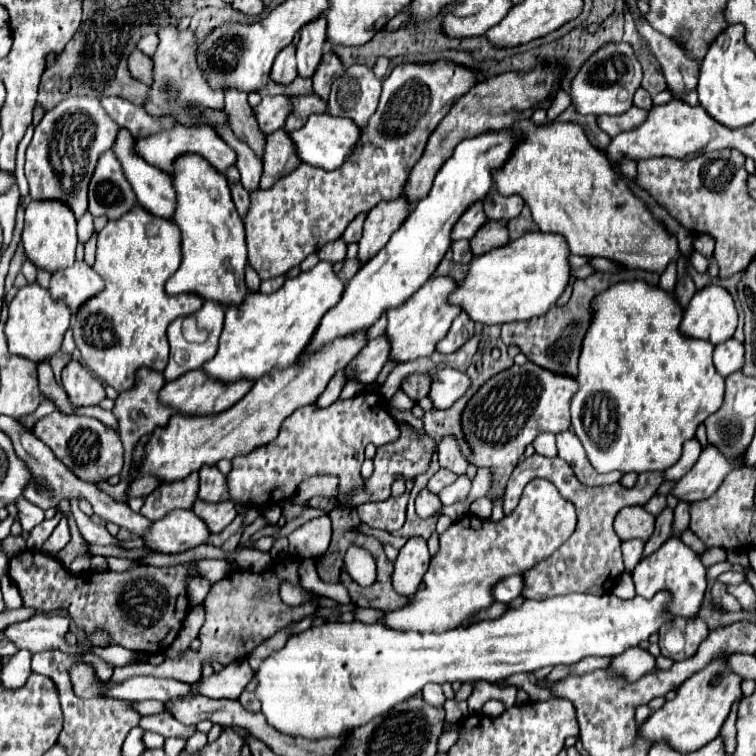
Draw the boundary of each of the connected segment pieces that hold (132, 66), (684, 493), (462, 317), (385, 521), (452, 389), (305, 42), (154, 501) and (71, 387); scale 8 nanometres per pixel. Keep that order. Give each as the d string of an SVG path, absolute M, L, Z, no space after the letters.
M132 50L128 54L128 72L132 78L148 84L152 82L152 60L144 56L140 50Z
M708 446L700 454L694 468L680 482L674 484L670 494L684 502L704 500L704 498L712 496L716 492L716 488L722 484L724 476L740 464L742 464L742 458L734 464L726 462L726 458L714 446Z
M462 312L462 314L458 314L458 318L452 322L448 334L436 344L436 350L438 350L440 354L452 354L452 352L456 352L458 348L462 348L462 346L468 342L468 338L472 338L472 334L474 334L474 324L472 324L470 318L466 318L466 314Z
M414 480L406 482L406 492L398 498L388 498L388 502L374 502L364 504L358 508L358 516L364 524L370 528L386 530L386 532L398 532L406 522L406 504L412 492Z
M444 368L432 376L428 398L432 400L436 410L446 410L468 390L468 386L470 378L466 376L466 372Z
M316 18L316 22L310 22L308 26L304 26L304 30L300 30L300 42L296 46L300 78L314 76L322 58L324 42L326 42L326 18Z
M192 472L188 478L164 484L160 486L160 490L154 490L152 494L148 494L140 514L154 522L164 518L164 514L168 514L170 510L176 510L182 506L184 506L182 510L190 510L196 498L198 498L198 474Z
M76 360L62 370L62 386L74 406L94 406L106 398L102 382Z

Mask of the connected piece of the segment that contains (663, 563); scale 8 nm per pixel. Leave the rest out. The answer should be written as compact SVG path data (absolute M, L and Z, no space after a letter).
M670 538L652 554L652 558L644 558L632 572L636 592L642 598L652 598L660 590L668 590L672 600L668 602L666 610L672 616L680 618L696 618L706 594L706 568L700 562L700 558L680 540L680 538Z

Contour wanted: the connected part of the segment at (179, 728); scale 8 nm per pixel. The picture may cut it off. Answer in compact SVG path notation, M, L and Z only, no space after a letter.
M160 712L160 714L152 714L152 716L144 716L140 718L140 724L138 724L142 730L150 730L150 732L156 732L156 734L162 734L164 738L170 738L170 736L178 736L178 738L190 738L196 728L194 726L184 726L180 722L176 722L176 718L172 718L170 714L166 712Z

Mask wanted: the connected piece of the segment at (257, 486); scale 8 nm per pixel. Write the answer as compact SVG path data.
M362 392L350 400L336 400L324 410L306 406L296 410L282 422L280 434L266 446L256 448L248 456L236 456L232 460L232 472L228 474L228 488L234 500L244 506L278 506L280 500L294 498L302 480L318 474L334 474L340 478L340 494L348 494L360 486L360 466L364 462L366 444L384 446L400 438L396 420L386 408L386 400L376 392Z

